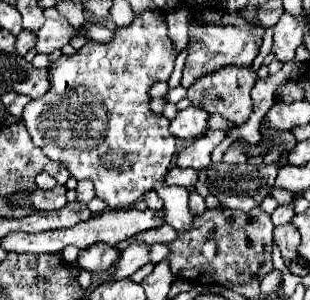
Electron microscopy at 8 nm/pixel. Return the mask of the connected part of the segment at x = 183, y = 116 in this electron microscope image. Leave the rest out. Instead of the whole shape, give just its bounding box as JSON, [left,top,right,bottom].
[169,106,209,140]

